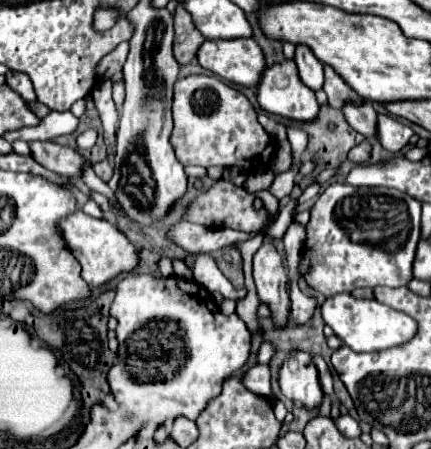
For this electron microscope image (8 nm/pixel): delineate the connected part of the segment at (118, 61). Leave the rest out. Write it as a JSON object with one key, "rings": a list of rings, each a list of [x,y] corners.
{"rings":[[[121,43],[115,51],[111,51],[103,61],[101,65],[97,67],[97,75],[99,75],[99,81],[103,79],[109,79],[113,73],[121,71],[125,59],[127,59],[127,51],[129,51],[129,43]]]}

